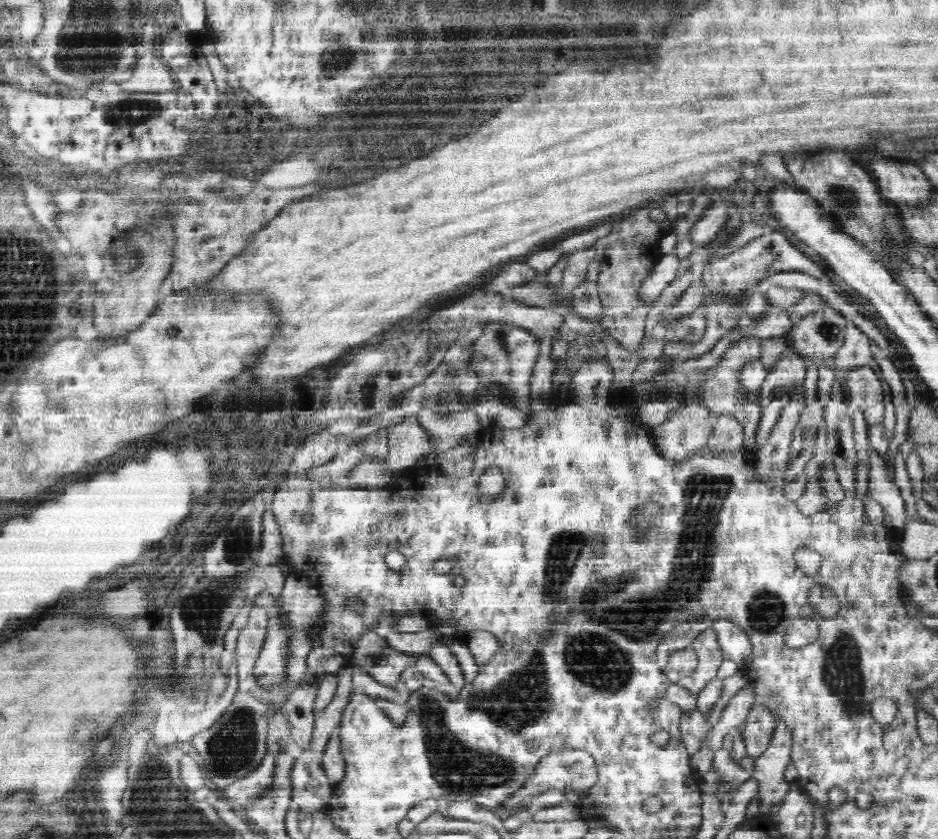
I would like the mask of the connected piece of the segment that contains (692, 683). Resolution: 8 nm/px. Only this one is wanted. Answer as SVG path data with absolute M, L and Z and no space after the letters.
M708 626L708 630L698 633L691 645L700 657L700 664L690 677L681 679L677 683L691 694L697 696L714 678L726 679L740 671L741 668L738 668L734 662L722 659L717 634L713 626Z

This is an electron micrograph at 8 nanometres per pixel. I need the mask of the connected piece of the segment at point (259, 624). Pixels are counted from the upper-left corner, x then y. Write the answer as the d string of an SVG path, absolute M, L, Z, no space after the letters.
M253 605L250 608L248 624L242 628L240 638L238 638L238 672L252 672L254 670L254 662L258 660L267 635L267 624L268 616L266 615L266 608Z

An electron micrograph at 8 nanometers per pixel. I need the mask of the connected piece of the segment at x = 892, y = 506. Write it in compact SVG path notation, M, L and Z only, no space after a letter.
M871 452L870 470L859 463L856 483L856 498L872 497L875 504L883 507L886 526L901 528L907 516L906 503L900 487L887 475L884 458Z

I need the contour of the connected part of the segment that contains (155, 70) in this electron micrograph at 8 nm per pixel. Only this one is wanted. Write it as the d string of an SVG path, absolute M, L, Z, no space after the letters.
M144 50L144 54L138 54L134 76L126 82L128 90L170 90L172 86L172 76L166 64L162 64L152 50Z

